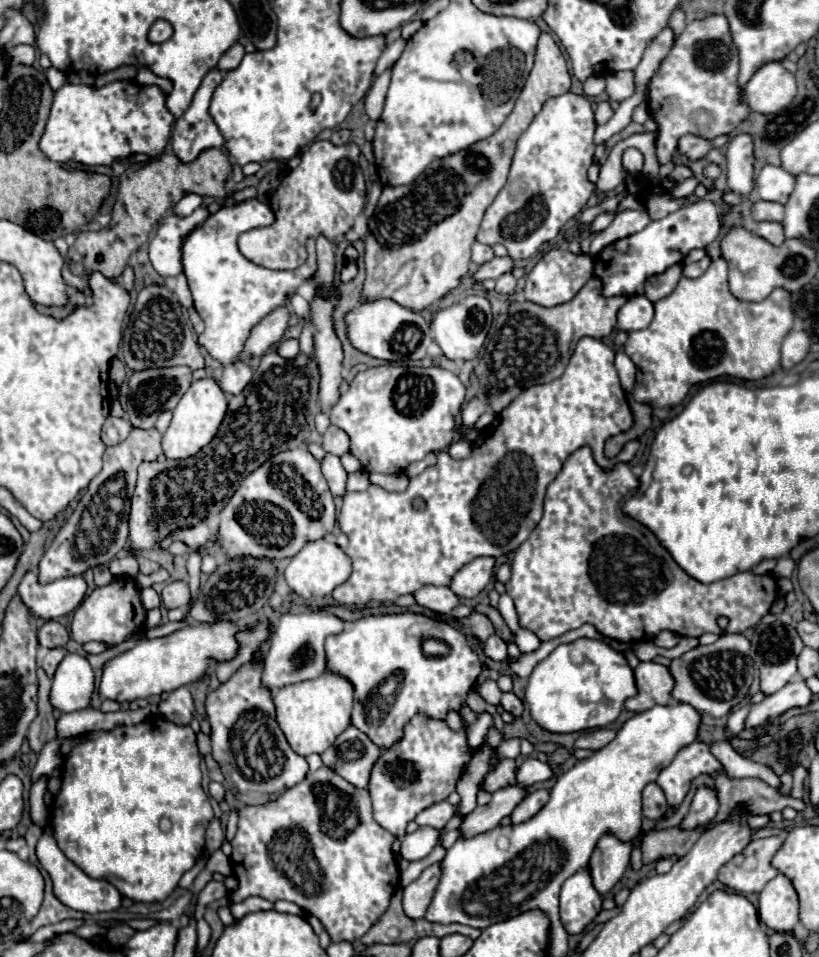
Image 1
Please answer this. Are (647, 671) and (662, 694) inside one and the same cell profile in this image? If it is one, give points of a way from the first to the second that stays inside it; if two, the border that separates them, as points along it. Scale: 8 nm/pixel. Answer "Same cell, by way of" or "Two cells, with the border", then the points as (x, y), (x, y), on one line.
Same cell, by way of (656, 682)

